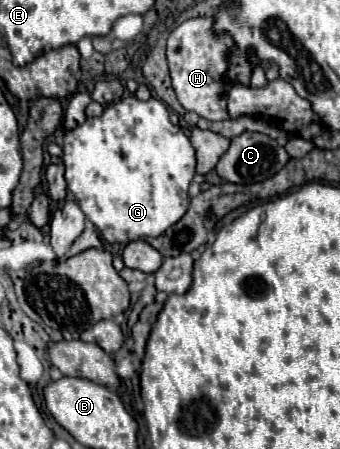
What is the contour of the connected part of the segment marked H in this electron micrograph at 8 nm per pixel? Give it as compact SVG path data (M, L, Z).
M212 17L188 19L170 33L166 55L168 55L168 65L170 65L172 89L176 91L176 97L186 111L194 111L208 121L230 119L230 113L226 109L226 95L228 95L230 85L222 81L228 69L228 57L234 51L234 47L236 43L232 41L228 33L214 31Z

